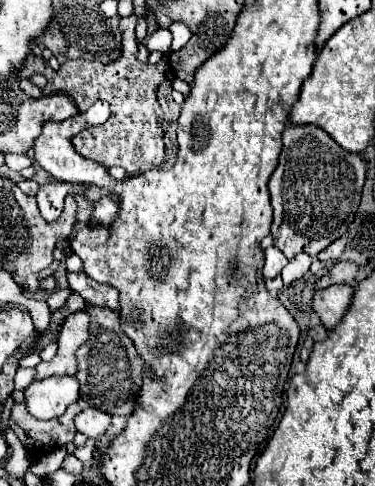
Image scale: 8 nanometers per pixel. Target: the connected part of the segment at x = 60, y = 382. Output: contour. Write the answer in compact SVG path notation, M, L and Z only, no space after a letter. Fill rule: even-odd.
M51 376L25 388L29 412L39 420L59 418L79 398L79 380L75 376Z

